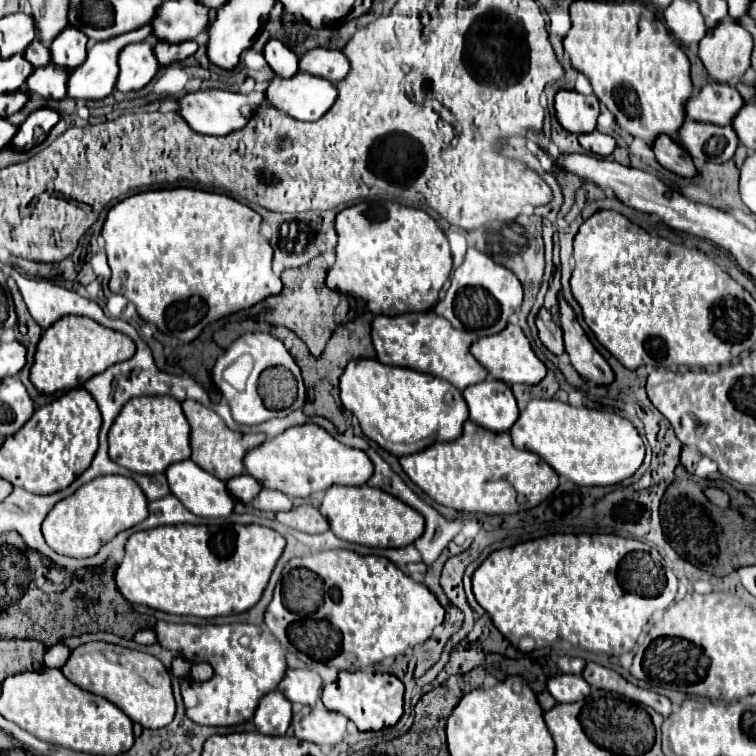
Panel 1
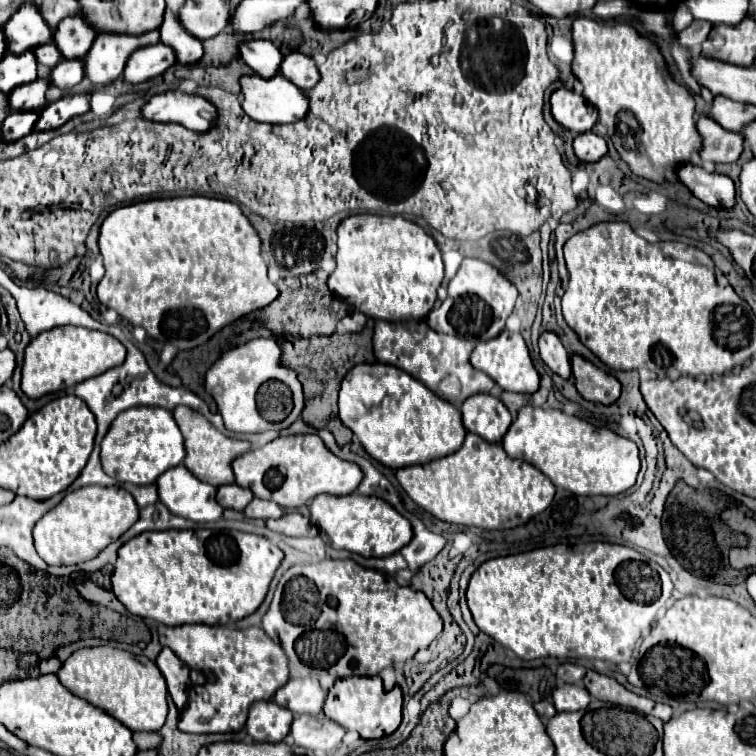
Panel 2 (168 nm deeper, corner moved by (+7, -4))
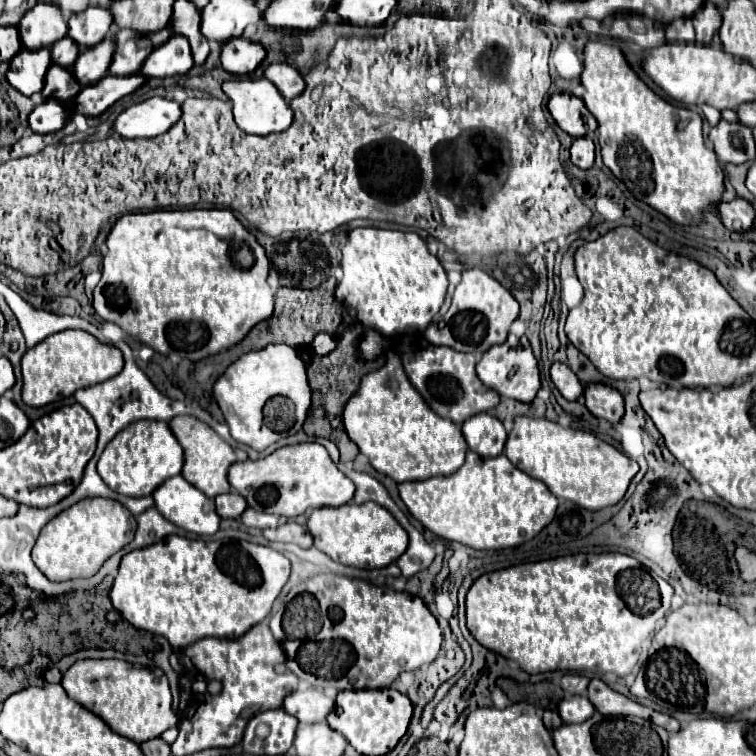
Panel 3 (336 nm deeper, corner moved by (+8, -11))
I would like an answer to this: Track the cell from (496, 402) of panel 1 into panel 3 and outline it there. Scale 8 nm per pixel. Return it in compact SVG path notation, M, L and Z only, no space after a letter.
M478 413L466 419L462 425L462 433L468 447L482 457L496 457L504 451L506 429L490 413Z

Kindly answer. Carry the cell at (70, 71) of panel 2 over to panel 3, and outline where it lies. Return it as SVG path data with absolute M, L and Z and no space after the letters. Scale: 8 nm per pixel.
M106 37L102 43L98 43L98 47L80 51L80 55L72 67L74 79L82 87L98 83L98 79L102 79L102 75L106 75L106 67L110 65L112 49L114 49L114 43L110 43L110 37Z

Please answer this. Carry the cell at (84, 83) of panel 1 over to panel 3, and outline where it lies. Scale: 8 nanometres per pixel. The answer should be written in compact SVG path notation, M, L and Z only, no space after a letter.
M120 29L114 33L114 57L108 73L114 77L128 77L140 71L146 57L170 39L170 31L156 31L154 35L134 35L134 31Z

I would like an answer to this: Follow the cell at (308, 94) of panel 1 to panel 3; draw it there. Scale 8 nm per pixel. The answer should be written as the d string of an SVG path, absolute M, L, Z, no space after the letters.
M248 77L232 79L232 81L226 81L222 85L222 89L232 101L234 121L246 133L254 133L254 135L278 133L278 131L288 129L292 125L292 121L294 121L292 107L284 99L284 95L278 91L278 87L268 79L248 79Z

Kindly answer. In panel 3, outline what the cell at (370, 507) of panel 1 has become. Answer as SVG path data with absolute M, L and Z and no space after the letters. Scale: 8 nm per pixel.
M346 503L340 507L318 507L308 519L308 531L314 537L314 545L330 555L334 561L358 567L380 569L394 563L408 547L408 533L402 525L378 503Z

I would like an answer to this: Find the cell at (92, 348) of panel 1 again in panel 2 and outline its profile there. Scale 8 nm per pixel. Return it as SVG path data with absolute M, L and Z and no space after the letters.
M59 326L53 330L41 332L25 348L21 390L29 398L41 398L51 390L69 390L87 378L99 376L105 370L123 364L123 360L125 360L125 346L117 338L97 330Z

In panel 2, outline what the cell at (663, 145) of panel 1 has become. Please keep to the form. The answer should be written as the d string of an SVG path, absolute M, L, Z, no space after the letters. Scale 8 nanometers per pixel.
M695 164L681 166L677 170L677 176L707 206L713 206L713 208L735 206L735 184L729 176L709 174Z

